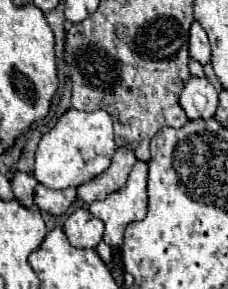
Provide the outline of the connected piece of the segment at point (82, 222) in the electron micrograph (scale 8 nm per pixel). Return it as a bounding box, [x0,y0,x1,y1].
[63,209,105,249]

